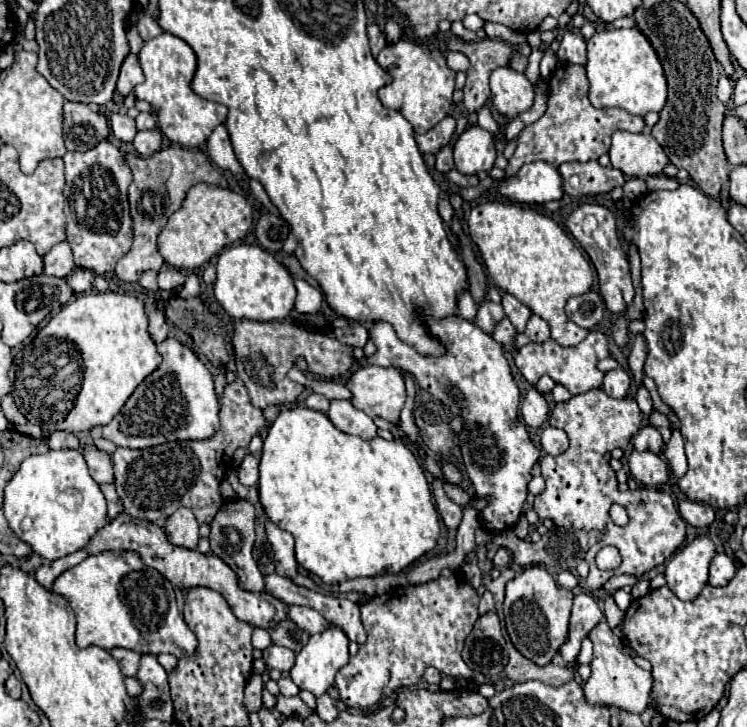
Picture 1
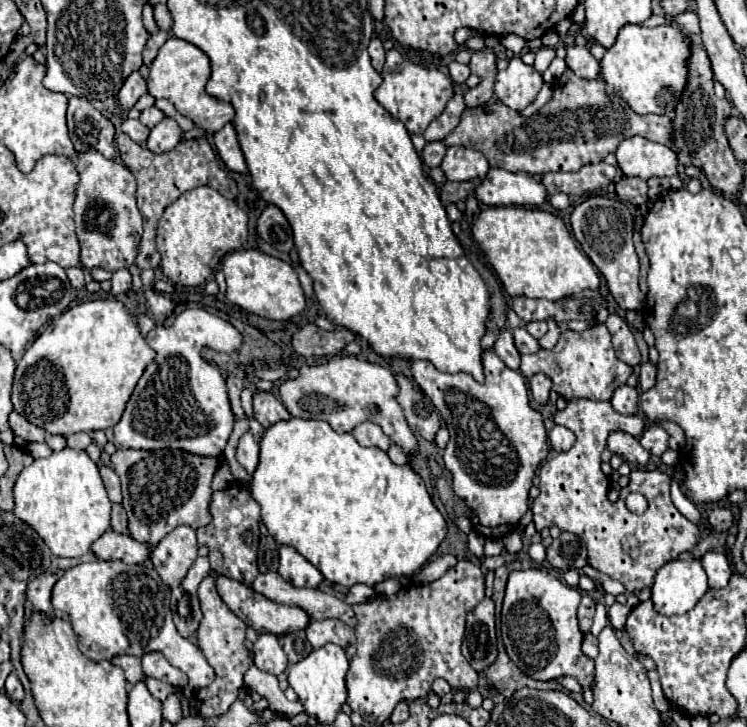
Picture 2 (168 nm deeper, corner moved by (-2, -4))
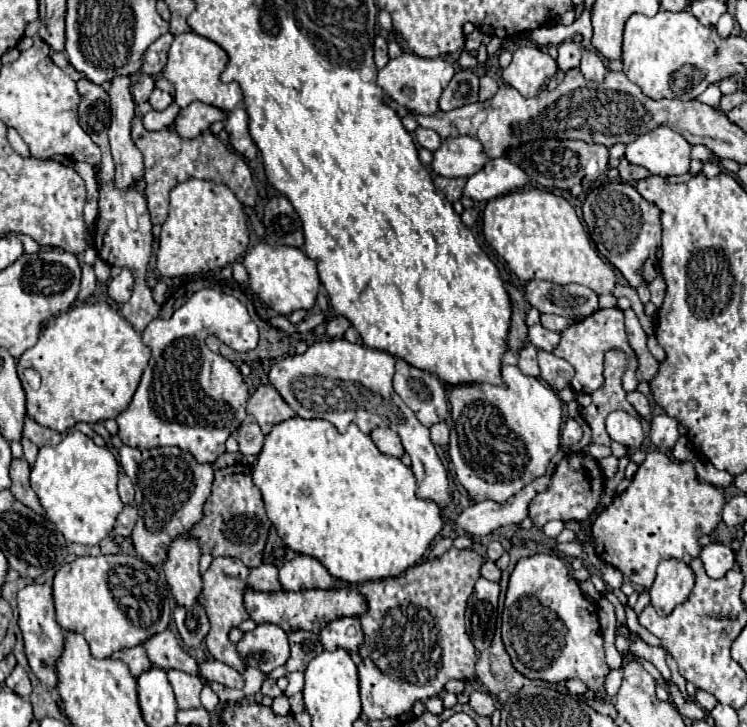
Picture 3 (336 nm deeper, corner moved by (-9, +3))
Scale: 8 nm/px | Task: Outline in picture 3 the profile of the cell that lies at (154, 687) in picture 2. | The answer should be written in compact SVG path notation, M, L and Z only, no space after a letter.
M169 670L169 682L175 690L177 696L177 704L179 708L199 708L199 692L203 688L203 682L199 676L191 676L185 674L181 670Z

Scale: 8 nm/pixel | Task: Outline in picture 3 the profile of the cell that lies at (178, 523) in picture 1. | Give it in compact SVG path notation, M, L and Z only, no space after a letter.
M181 536L173 540L167 560L163 564L163 572L171 596L179 606L189 608L191 604L197 602L201 594L199 558L201 558L201 550L193 538Z

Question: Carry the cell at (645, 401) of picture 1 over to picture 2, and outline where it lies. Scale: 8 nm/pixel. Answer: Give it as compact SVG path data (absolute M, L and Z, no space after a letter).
M644 363L640 367L640 375L638 375L638 389L642 393L646 393L648 389L652 389L656 383L656 367L652 363Z

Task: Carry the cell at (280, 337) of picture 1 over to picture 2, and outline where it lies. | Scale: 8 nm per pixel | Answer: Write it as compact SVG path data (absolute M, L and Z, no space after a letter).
M258 391L254 395L254 417L260 421L260 425L264 429L268 429L270 425L274 425L278 421L288 419L288 411L278 395Z

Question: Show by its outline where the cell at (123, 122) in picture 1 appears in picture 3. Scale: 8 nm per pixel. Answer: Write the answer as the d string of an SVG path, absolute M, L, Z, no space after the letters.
M173 102L171 106L167 106L165 110L151 110L149 114L143 116L143 126L147 130L165 130L175 126L175 118L179 114L179 106Z

